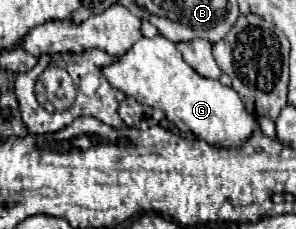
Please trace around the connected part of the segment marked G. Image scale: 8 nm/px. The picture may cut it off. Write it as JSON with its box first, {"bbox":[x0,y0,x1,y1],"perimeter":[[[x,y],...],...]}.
{"bbox":[101,34,257,148],"perimeter":[[[161,34],[155,38],[143,36],[133,48],[119,56],[119,60],[107,64],[101,72],[113,88],[145,106],[163,110],[179,130],[191,130],[209,144],[221,144],[227,148],[241,146],[257,130],[257,120],[245,110],[239,94],[233,88],[223,86],[219,80],[201,78],[187,62],[183,62],[177,46]]]}

